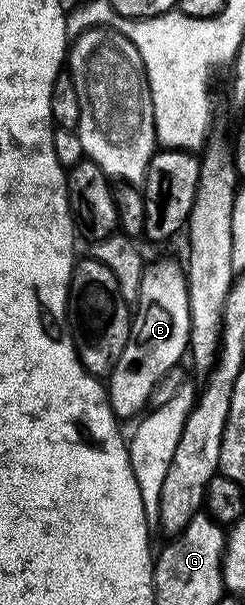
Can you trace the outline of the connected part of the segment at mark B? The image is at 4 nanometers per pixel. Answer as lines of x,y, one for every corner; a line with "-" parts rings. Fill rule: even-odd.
157,262
154,266
147,267
145,275
143,274
144,270
140,275
141,287
137,290
137,310
135,306
135,313
132,315
129,327
129,339
115,368
107,376
109,405
112,406
113,413
121,420
133,417
136,419
146,409
149,396
157,381
168,370
174,369
180,363
177,361
181,357
184,359
189,349
189,297
185,291
185,276
182,269
165,262

